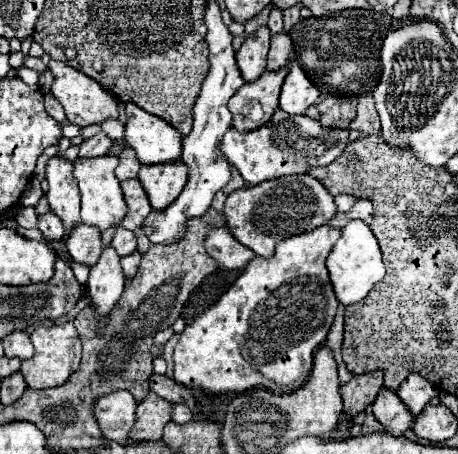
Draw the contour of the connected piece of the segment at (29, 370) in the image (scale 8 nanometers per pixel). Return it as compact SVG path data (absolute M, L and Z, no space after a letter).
M66 322L66 324L56 324L52 328L36 328L30 334L30 338L36 348L36 354L32 358L24 360L20 366L20 372L24 374L28 388L42 390L42 388L52 388L52 386L64 384L68 380L68 376L78 368L80 356L82 356L82 344L80 344L74 324Z

